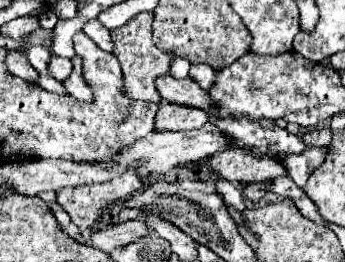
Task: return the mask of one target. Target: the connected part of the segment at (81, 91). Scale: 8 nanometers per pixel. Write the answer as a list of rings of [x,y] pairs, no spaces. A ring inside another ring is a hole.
[[[77,56],[71,60],[73,62],[73,72],[71,76],[65,80],[65,88],[69,90],[71,96],[77,96],[77,100],[85,100],[85,102],[93,102],[93,92],[87,86],[85,78],[83,78],[83,60]]]

